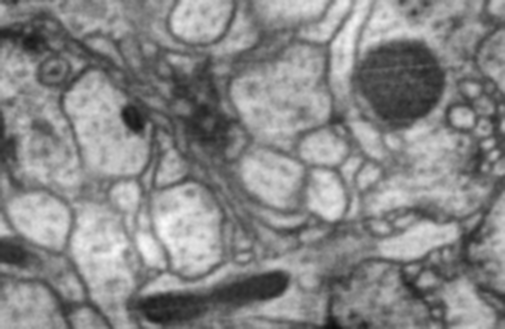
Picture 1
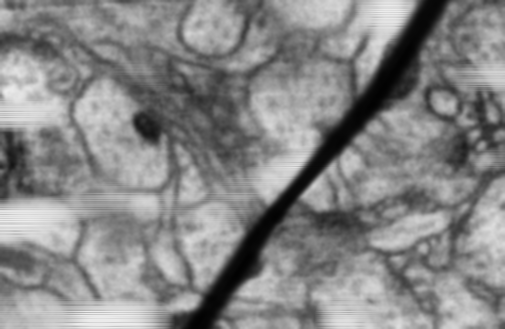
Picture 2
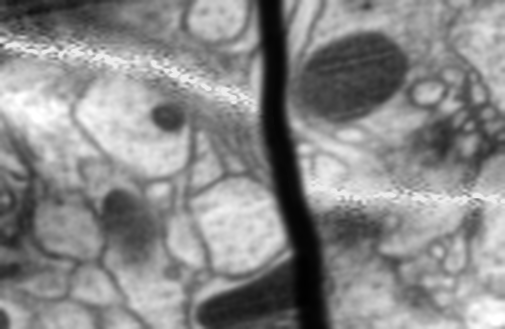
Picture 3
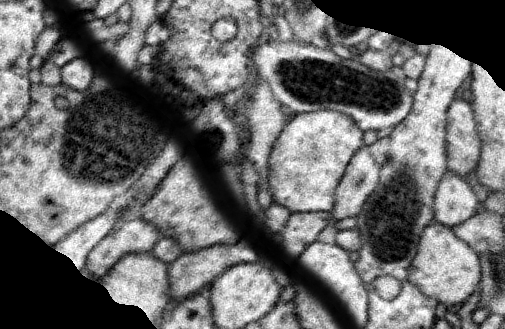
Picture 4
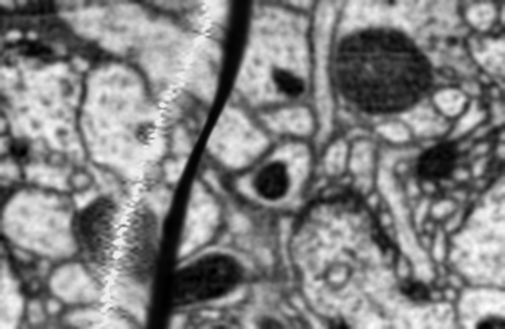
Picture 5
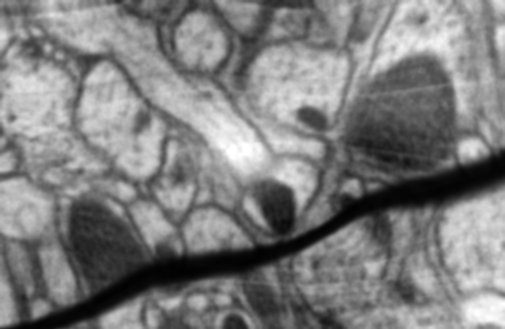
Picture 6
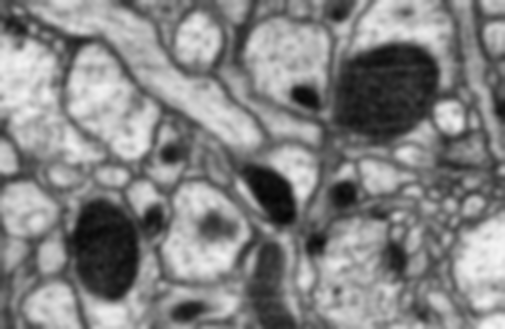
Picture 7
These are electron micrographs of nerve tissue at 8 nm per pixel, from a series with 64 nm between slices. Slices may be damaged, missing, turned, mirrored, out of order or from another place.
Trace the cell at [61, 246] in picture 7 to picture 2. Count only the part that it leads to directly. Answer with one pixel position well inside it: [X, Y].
[70, 282]

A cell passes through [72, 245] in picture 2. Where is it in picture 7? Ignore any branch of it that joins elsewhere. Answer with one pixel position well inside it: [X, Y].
[27, 211]

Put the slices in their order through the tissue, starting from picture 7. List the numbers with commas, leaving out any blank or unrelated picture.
7, 6, 5, 4, 3, 2, 1

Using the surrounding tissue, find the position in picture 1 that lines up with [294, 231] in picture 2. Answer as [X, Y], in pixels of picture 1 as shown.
[310, 243]

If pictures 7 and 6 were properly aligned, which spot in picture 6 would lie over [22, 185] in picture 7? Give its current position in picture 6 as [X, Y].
[13, 182]

